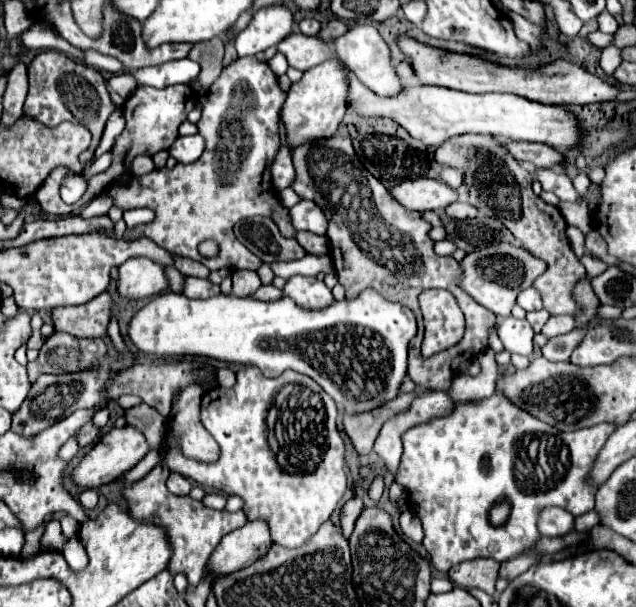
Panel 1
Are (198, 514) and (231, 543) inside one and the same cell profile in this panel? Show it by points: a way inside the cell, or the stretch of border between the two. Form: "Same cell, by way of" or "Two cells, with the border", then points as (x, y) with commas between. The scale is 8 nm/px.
Two cells, with the border (212, 574), (209, 563), (214, 550), (226, 534), (241, 528)

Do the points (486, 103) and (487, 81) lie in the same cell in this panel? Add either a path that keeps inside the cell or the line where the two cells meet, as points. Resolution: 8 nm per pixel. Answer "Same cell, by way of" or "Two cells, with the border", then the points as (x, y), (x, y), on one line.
Two cells, with the border (417, 83), (419, 85), (444, 87), (470, 94), (515, 94), (534, 102), (540, 102), (540, 104), (564, 105)

